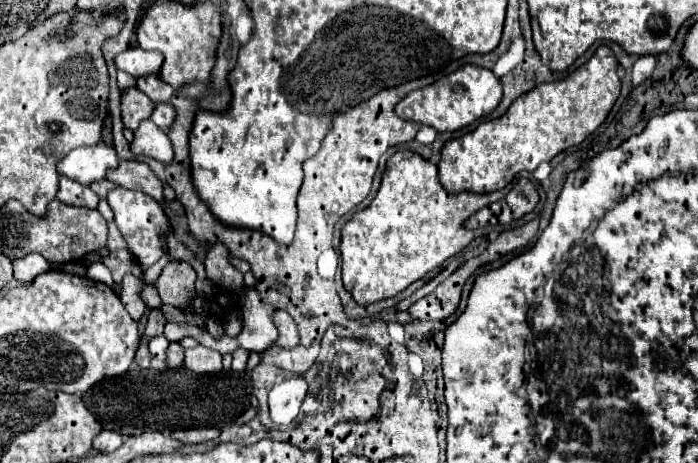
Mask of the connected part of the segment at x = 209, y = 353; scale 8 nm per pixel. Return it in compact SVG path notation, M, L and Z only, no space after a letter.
M196 345L194 349L186 349L184 365L194 373L222 371L222 355L204 345Z

